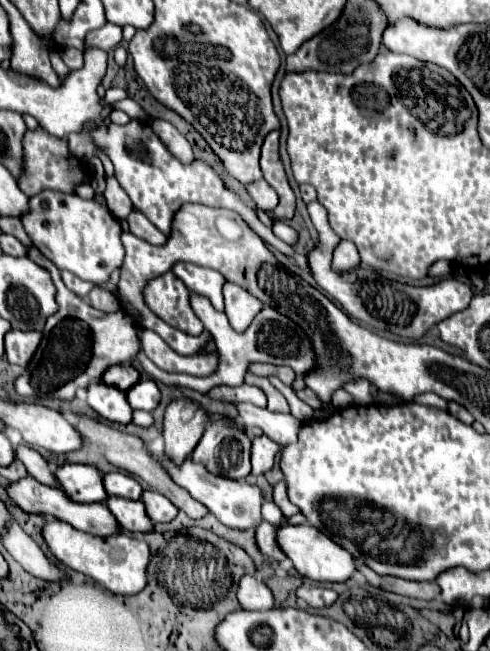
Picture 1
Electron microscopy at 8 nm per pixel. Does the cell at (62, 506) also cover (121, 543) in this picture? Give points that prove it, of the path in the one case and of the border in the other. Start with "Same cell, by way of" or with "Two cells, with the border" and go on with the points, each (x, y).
Two cells, with the border (46, 519), (60, 519), (77, 529), (77, 531), (84, 531), (97, 537), (109, 537), (109, 535), (114, 535), (121, 529)

